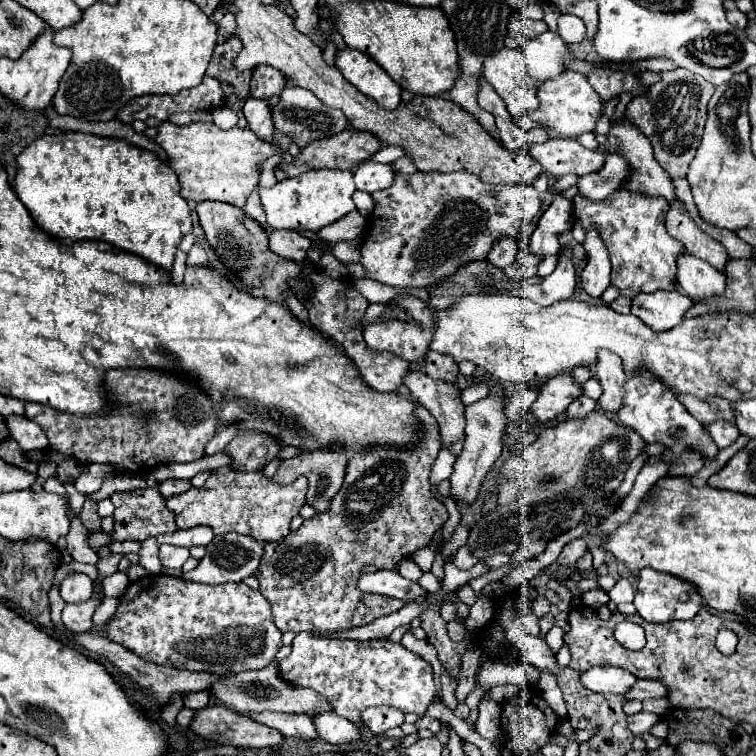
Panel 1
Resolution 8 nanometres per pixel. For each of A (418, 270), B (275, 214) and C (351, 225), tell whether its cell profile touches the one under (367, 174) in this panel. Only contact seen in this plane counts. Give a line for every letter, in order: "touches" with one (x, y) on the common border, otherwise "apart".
A: touches (385, 187)
B: touches (353, 181)
C: apart

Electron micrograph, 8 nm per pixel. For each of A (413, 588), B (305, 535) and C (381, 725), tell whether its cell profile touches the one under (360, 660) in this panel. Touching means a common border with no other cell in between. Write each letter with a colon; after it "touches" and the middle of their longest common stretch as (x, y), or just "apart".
A: apart
B: touches (305, 630)
C: touches (364, 723)

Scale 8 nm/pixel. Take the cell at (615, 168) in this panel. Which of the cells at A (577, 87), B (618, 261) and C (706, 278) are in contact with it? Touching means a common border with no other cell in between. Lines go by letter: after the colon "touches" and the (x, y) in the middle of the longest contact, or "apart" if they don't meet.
A: apart
B: touches (599, 200)
C: apart

